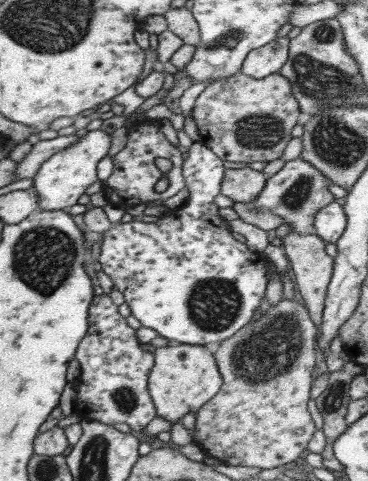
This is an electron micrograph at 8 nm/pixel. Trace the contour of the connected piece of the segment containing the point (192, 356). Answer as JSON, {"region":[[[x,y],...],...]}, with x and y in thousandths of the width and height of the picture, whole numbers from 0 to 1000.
{"region":[[[459,713],[424,723],[413,738],[416,761],[399,784],[399,815],[421,863],[459,879],[489,875],[505,859],[530,859],[606,800],[573,721]]]}

